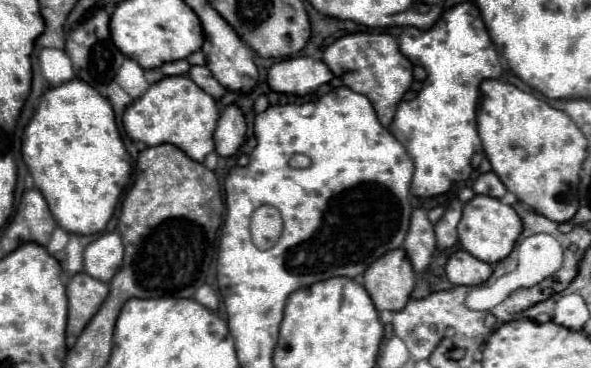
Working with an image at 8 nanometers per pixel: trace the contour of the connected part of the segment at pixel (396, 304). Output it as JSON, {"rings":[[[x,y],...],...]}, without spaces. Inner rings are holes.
{"rings":[[[393,249],[379,257],[375,265],[369,265],[363,275],[363,285],[379,311],[403,309],[415,285],[415,271],[405,251]]]}

